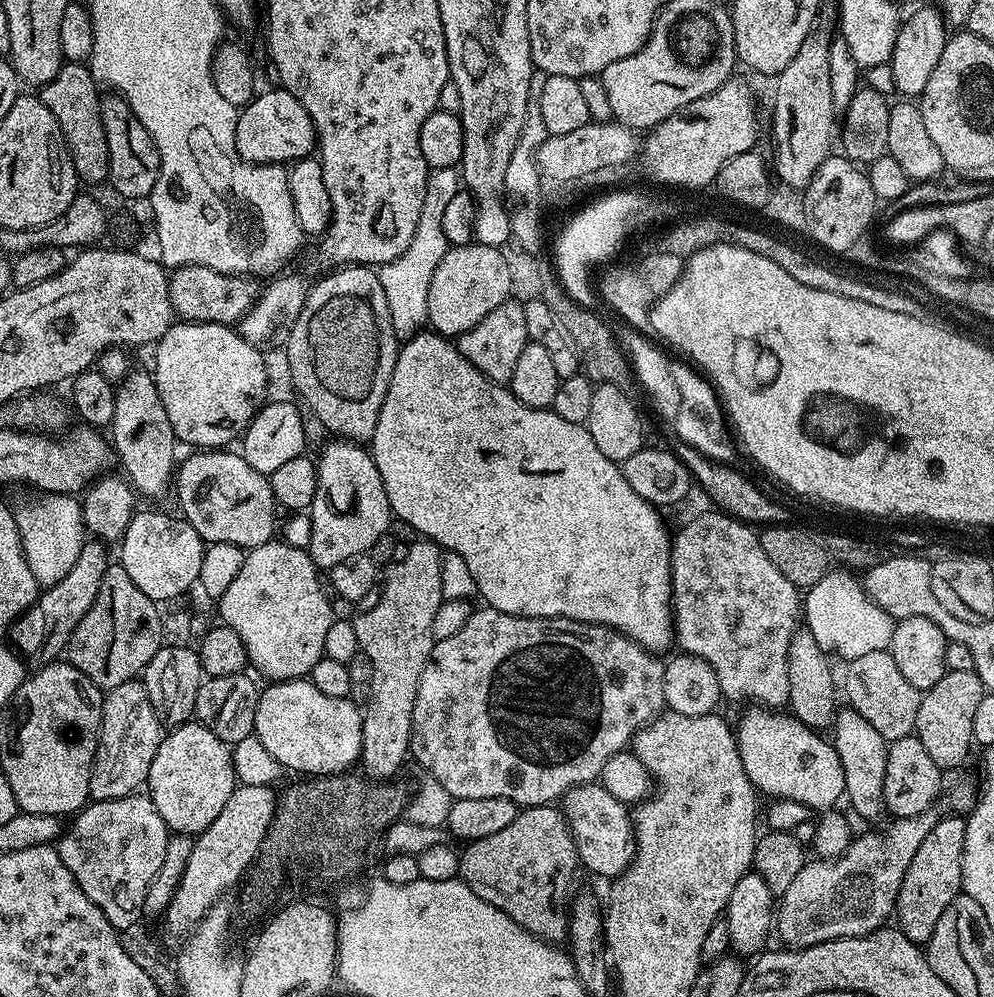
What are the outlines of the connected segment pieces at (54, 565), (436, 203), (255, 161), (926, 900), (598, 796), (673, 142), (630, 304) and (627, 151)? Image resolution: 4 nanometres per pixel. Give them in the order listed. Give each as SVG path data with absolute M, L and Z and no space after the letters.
M44 494L33 504L15 509L16 525L26 562L34 574L37 585L51 586L62 582L70 574L70 566L78 562L78 554L86 543L84 515L81 501L72 494Z
M429 196L424 200L424 209L418 218L418 226L414 229L414 238L410 246L394 262L379 265L378 275L382 282L382 290L386 290L386 306L390 306L390 318L397 337L407 338L416 335L428 324L428 291L430 278L434 278L434 270L438 270L438 262L448 253L450 247L446 234L440 232L442 220L440 216L446 210L446 199Z
M282 86L275 87L253 96L236 118L236 153L253 166L288 166L309 159L317 151L316 127L310 114L306 114L306 106Z
M941 815L940 821L934 826L934 830L930 830L930 834L926 834L922 846L918 846L918 854L914 854L914 858L910 858L910 866L900 883L894 920L900 931L906 934L906 938L910 938L915 944L927 945L928 939L934 934L934 926L938 926L938 918L942 918L942 913L946 911L946 906L950 906L950 902L954 902L954 898L961 895L962 854L966 846L967 825L968 821L963 815Z
M599 782L579 784L577 788L571 788L562 797L562 811L568 820L568 829L576 840L576 849L580 854L581 865L589 868L596 876L609 876L615 878L621 876L630 866L632 855L636 853L636 833L632 830L632 816L629 805L623 804L614 794L604 789Z
M738 76L729 77L728 81L718 90L706 98L691 104L685 114L677 114L670 119L663 120L648 133L648 140L642 146L642 160L644 168L657 180L657 185L672 185L673 188L683 190L702 190L715 181L716 176L730 162L730 158L737 157L743 152L753 151L756 145L756 96L746 81Z
M664 250L662 252L648 252L644 256L624 264L609 265L610 267L598 284L598 294L622 319L633 328L646 330L651 327L648 314L652 305L673 288L684 272L685 261L683 255Z
M589 122L578 126L578 130L570 130L570 134L547 135L541 142L536 154L536 164L540 169L541 177L550 179L557 185L565 185L569 176L577 175L580 179L588 178L603 168L612 168L615 164L624 164L627 160L637 159L638 142L637 133L624 124L609 122L598 124Z

